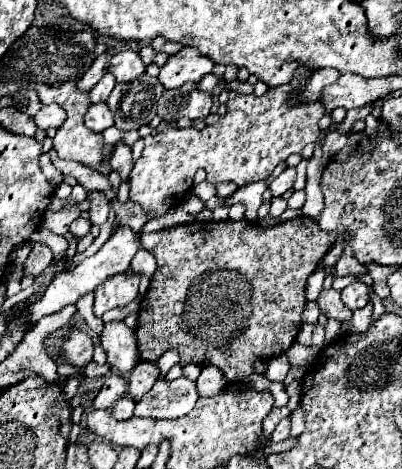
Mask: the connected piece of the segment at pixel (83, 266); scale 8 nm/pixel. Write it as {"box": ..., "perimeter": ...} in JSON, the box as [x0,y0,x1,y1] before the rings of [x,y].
{"box":[25,227,141,325],"perimeter":[[[117,227],[117,231],[109,237],[109,241],[107,241],[93,257],[87,257],[87,259],[85,259],[83,263],[79,263],[77,267],[73,267],[73,269],[69,269],[69,271],[65,271],[65,273],[59,273],[59,275],[53,279],[53,283],[47,287],[45,295],[43,295],[39,301],[35,301],[35,303],[27,309],[25,317],[29,319],[31,325],[35,325],[41,317],[51,315],[51,313],[57,313],[57,311],[63,309],[65,305],[75,303],[81,295],[85,295],[85,293],[93,291],[95,287],[99,287],[107,277],[117,275],[117,273],[125,273],[125,271],[129,269],[131,259],[135,257],[135,253],[137,253],[139,249],[141,249],[139,233],[135,233],[131,227]]]}

